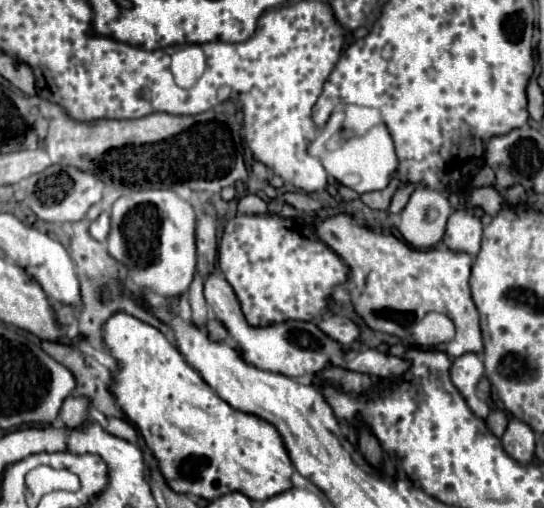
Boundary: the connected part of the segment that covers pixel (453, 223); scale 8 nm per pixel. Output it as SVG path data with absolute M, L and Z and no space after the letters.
M465 207L457 209L447 221L447 233L443 241L453 251L477 255L481 247L481 221L471 215Z

